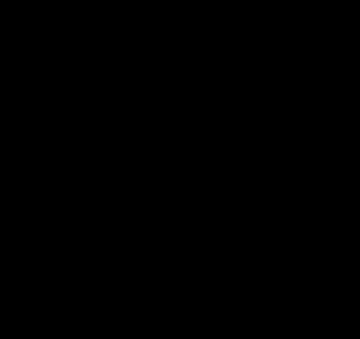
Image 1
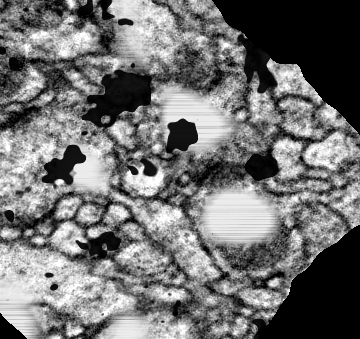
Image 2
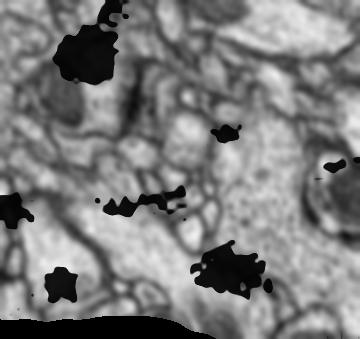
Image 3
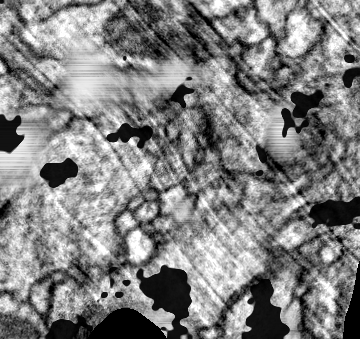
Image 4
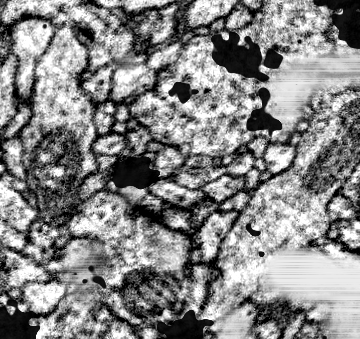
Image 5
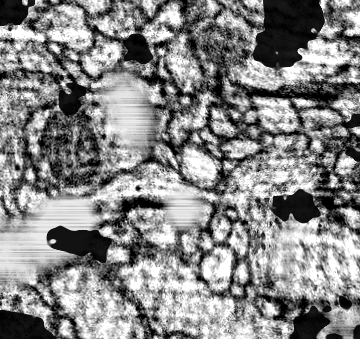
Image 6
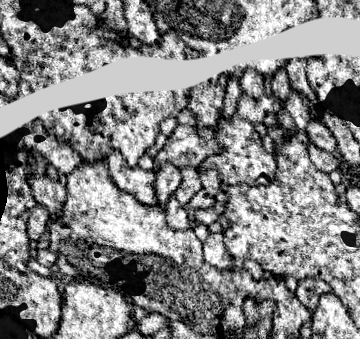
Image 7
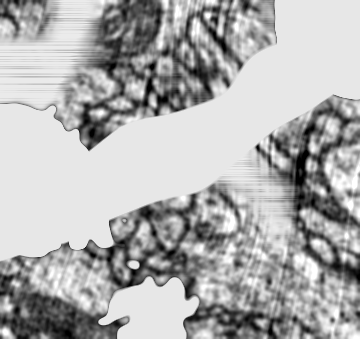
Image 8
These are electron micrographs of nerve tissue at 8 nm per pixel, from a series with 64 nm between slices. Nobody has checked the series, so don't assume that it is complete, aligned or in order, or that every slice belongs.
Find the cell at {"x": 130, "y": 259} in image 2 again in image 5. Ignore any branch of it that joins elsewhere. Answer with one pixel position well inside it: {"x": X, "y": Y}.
{"x": 207, "y": 242}

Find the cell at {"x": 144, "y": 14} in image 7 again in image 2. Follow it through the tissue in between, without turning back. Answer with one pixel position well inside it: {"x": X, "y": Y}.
{"x": 285, "y": 153}

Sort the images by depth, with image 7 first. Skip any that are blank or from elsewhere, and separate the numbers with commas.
7, 8, 5, 4, 3, 6, 2

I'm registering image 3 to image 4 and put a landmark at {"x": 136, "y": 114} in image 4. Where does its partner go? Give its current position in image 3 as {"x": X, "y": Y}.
{"x": 234, "y": 86}

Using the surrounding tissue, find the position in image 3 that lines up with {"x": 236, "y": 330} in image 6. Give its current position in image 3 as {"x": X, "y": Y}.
{"x": 201, "y": 292}

